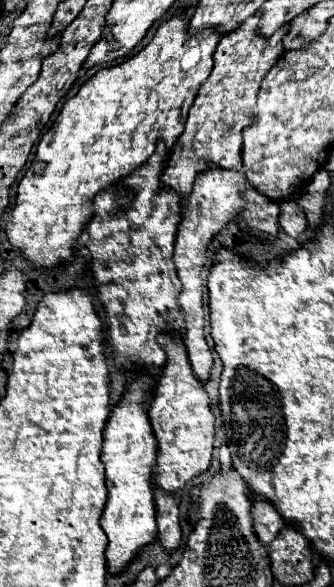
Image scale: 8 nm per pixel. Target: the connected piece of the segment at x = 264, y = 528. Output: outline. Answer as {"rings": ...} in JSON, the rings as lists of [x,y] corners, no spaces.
{"rings":[[[252,500],[252,518],[254,518],[254,530],[256,530],[256,538],[260,538],[260,542],[270,544],[276,534],[280,532],[280,528],[284,526],[280,514],[276,512],[276,508],[272,508],[272,504],[268,504],[266,500]]]}

